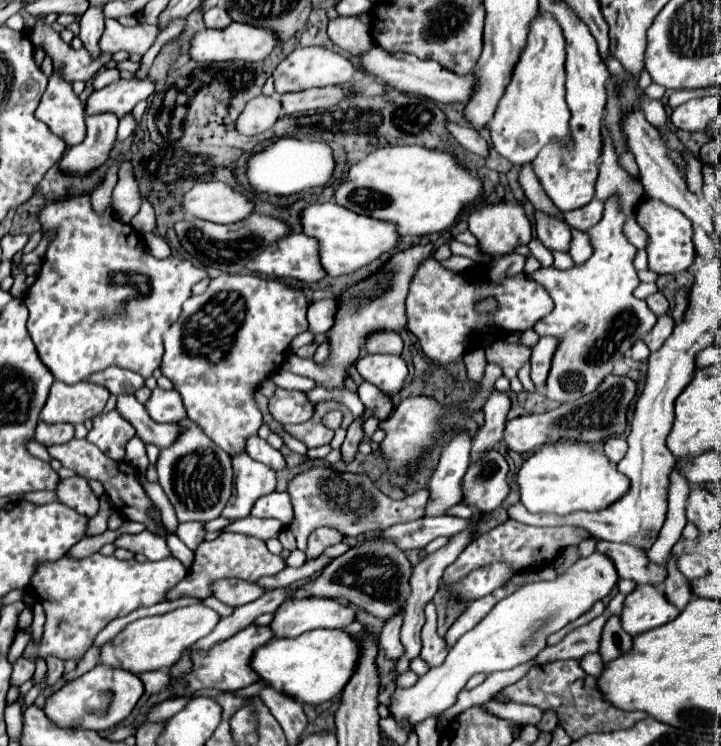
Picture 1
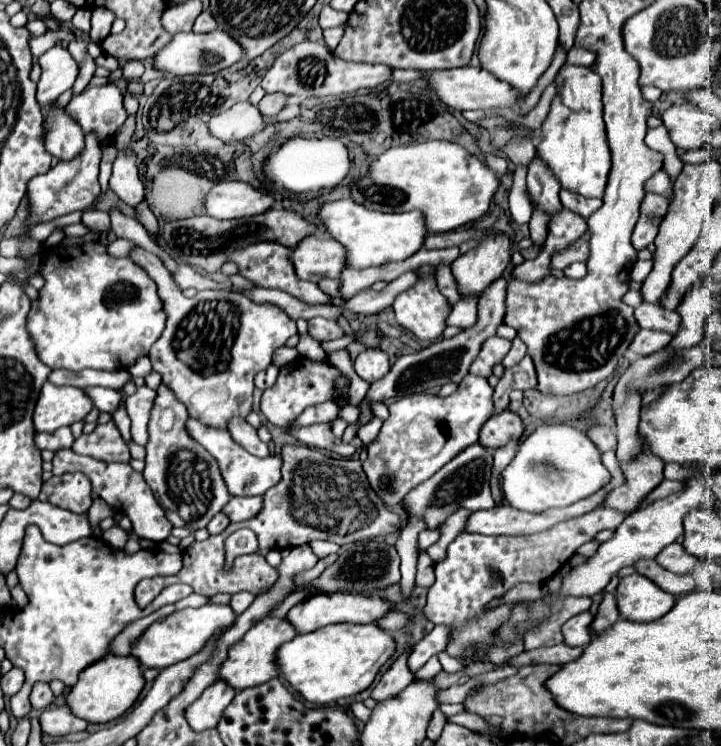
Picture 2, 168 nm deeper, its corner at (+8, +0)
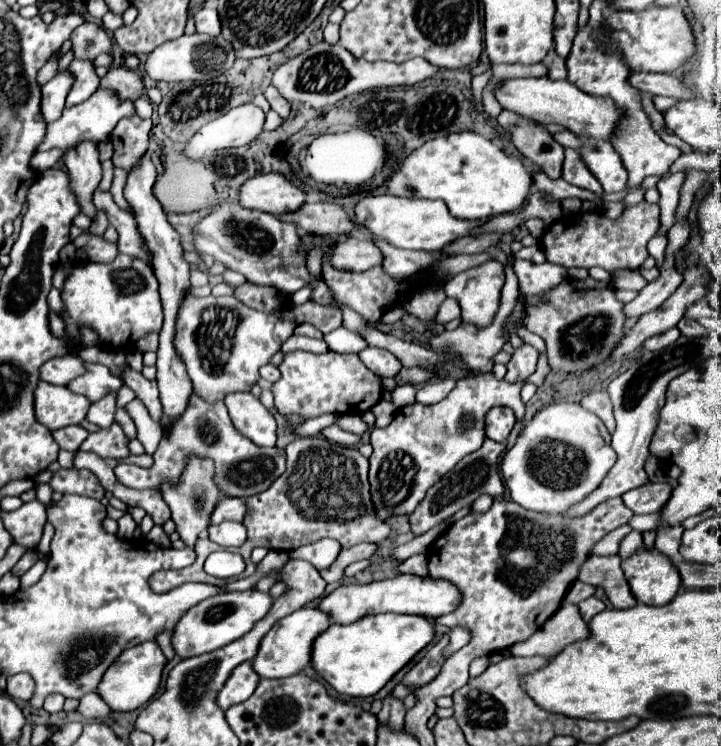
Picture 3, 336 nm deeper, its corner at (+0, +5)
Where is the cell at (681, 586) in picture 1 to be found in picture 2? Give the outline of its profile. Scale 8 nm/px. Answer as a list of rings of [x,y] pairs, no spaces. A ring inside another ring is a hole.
[[[670,543],[658,557],[656,561],[672,571],[672,573],[688,573],[690,569],[694,569],[694,565],[700,565],[698,557],[692,557],[684,551],[684,547],[680,543]]]

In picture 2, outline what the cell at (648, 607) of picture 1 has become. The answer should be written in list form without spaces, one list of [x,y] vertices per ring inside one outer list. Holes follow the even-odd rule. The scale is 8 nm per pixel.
[[[632,573],[624,577],[616,591],[620,617],[634,623],[650,623],[664,617],[676,603],[676,597],[662,591],[646,577]]]

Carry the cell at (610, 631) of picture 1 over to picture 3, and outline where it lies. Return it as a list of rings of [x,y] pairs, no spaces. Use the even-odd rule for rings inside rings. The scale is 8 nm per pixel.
[[[590,556],[584,562],[578,580],[604,588],[614,608],[632,608],[638,604],[620,568],[620,556]]]

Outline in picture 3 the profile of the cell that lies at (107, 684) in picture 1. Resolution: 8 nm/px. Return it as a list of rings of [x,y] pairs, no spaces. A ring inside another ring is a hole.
[[[144,642],[140,646],[128,648],[128,650],[122,652],[122,656],[102,676],[102,682],[98,686],[98,694],[106,700],[106,704],[114,712],[136,710],[156,694],[166,662],[168,660],[166,660],[166,656],[162,654],[162,650],[156,642]]]

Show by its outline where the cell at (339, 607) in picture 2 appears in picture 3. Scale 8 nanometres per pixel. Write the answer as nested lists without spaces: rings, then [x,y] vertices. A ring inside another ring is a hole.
[[[396,576],[372,584],[346,584],[336,588],[332,594],[320,600],[318,608],[328,612],[336,624],[350,624],[366,614],[396,612],[396,614],[424,614],[424,616],[444,616],[460,606],[460,590],[448,580],[432,580],[430,576]]]

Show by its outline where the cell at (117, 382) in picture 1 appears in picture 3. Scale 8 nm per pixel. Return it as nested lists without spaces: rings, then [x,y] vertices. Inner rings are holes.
[[[78,354],[56,356],[54,360],[48,360],[40,366],[40,380],[60,386],[66,386],[80,374],[84,374],[84,362]]]

